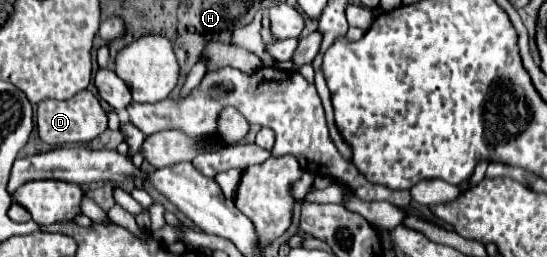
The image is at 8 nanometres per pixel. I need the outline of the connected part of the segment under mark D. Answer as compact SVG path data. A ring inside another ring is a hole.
M84 90L68 100L44 100L38 106L38 134L46 144L62 146L62 144L80 144L90 142L98 134L102 134L108 128L108 116L104 108L100 106L98 98Z

